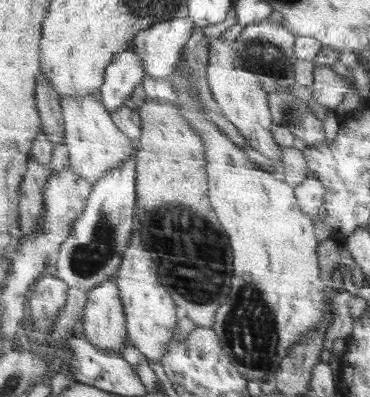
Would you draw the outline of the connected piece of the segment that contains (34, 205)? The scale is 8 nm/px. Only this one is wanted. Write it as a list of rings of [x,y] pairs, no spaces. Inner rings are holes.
[[[36,157],[30,159],[29,170],[25,178],[23,199],[21,201],[21,224],[23,235],[38,235],[44,231],[47,217],[46,193],[52,180],[50,164],[42,165]]]

